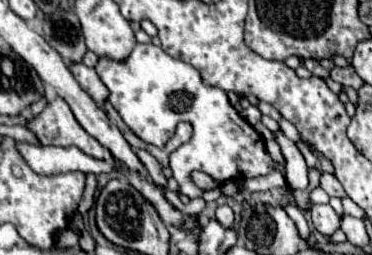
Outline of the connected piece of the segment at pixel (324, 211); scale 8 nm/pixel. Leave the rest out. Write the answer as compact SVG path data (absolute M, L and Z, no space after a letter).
M315 204L311 208L311 222L319 234L325 238L331 238L335 230L341 226L341 218L335 214L335 210L329 204Z

